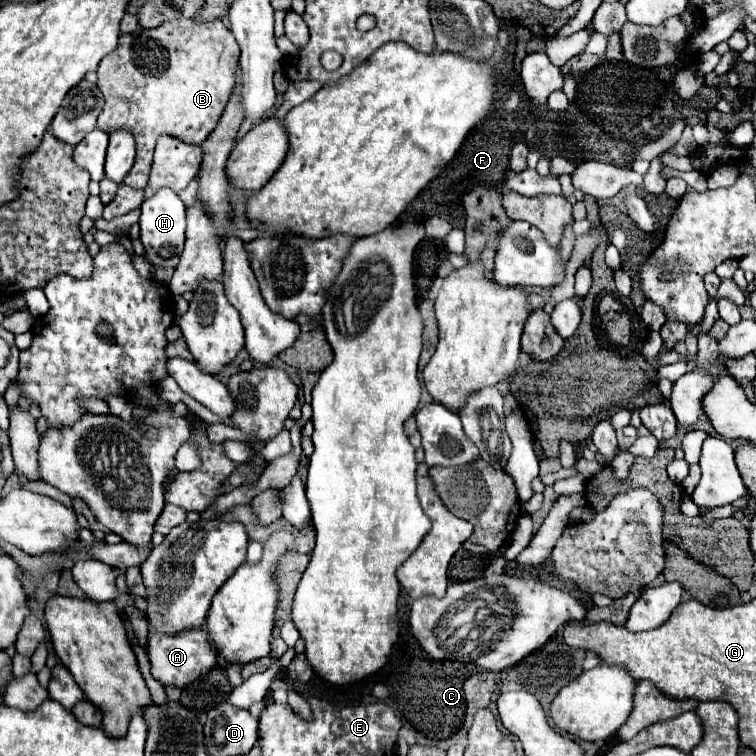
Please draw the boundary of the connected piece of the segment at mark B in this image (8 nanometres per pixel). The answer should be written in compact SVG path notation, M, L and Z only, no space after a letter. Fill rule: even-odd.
M197 17L177 19L155 29L137 29L133 35L119 37L117 49L103 57L97 69L97 87L105 97L105 107L97 119L97 127L107 133L115 129L127 129L137 141L137 157L133 169L123 179L125 185L133 189L147 187L157 137L171 135L183 143L193 145L201 145L209 137L233 91L239 53L241 51L237 51L237 41L233 39L233 33L219 19L215 19L213 23L201 23L201 19Z

